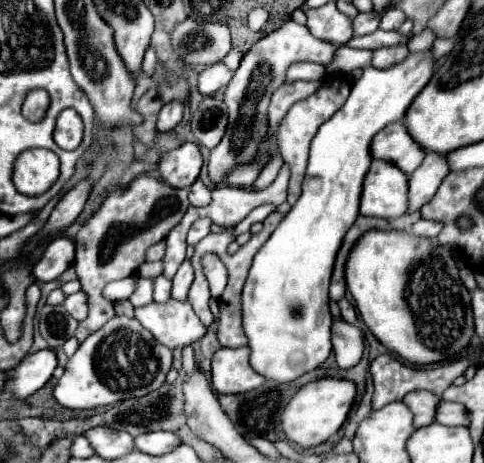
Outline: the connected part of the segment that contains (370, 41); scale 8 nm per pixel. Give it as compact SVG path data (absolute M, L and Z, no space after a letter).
M377 29L375 33L371 35L365 35L365 37L353 37L347 45L353 47L353 49L369 49L369 51L375 51L375 49L381 49L381 47L395 47L395 45L407 45L409 37L397 33L397 31L383 31L383 29Z

